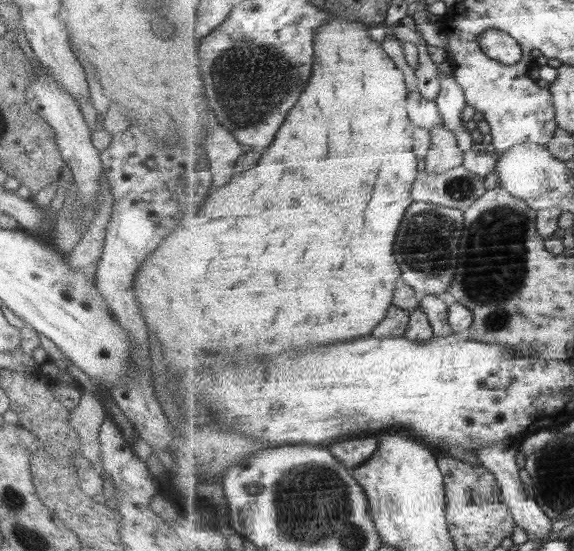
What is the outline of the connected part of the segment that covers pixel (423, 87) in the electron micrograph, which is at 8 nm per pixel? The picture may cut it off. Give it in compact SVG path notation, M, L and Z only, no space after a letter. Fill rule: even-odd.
M415 30L419 34L420 44L418 48L418 69L415 70L415 76L417 77L417 90L424 98L428 100L436 100L440 94L440 79L438 79L438 65L434 63L434 60L430 58L430 52L428 52L428 44L426 40L422 38L420 30Z

